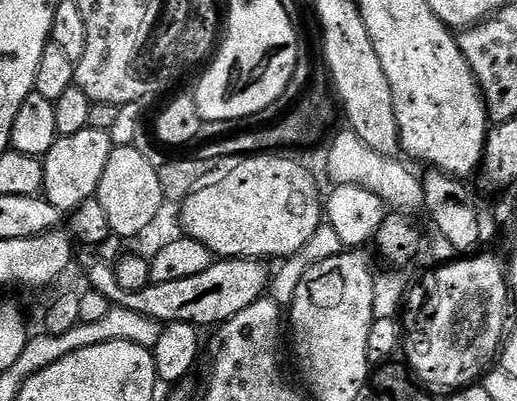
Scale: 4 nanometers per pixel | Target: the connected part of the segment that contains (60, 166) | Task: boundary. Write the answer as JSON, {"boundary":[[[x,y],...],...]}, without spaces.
{"boundary":[[[87,127],[80,133],[63,135],[52,145],[52,149],[42,159],[44,165],[44,197],[56,209],[64,213],[78,210],[84,201],[95,198],[98,194],[100,177],[104,177],[104,165],[108,165],[108,157],[112,150],[109,131],[97,131]]]}

